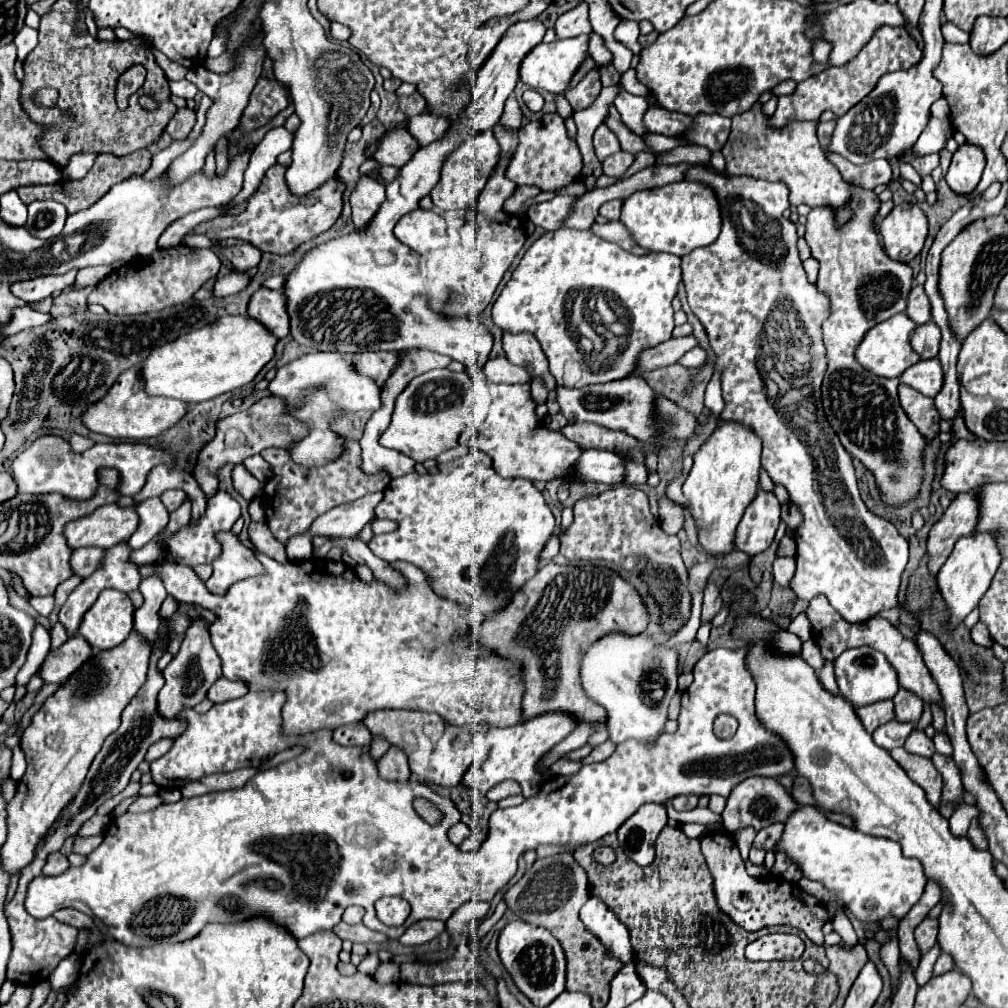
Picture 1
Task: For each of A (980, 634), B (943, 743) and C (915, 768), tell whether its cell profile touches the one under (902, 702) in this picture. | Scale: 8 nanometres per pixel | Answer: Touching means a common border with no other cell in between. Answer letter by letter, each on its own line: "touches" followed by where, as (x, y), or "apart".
A: apart
B: apart
C: apart

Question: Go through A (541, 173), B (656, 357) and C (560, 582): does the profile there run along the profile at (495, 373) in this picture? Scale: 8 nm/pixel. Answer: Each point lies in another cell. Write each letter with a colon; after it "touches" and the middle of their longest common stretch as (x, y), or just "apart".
A: apart
B: apart
C: apart

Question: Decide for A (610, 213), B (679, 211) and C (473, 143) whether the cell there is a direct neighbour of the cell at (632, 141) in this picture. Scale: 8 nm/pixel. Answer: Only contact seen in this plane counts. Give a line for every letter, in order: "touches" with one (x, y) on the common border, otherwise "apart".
A: apart
B: apart
C: apart

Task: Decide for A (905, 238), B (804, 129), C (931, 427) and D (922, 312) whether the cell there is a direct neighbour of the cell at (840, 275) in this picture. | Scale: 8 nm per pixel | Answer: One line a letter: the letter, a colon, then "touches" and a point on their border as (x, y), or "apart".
A: touches (884, 249)
B: touches (836, 209)
C: touches (907, 414)
D: touches (907, 297)

